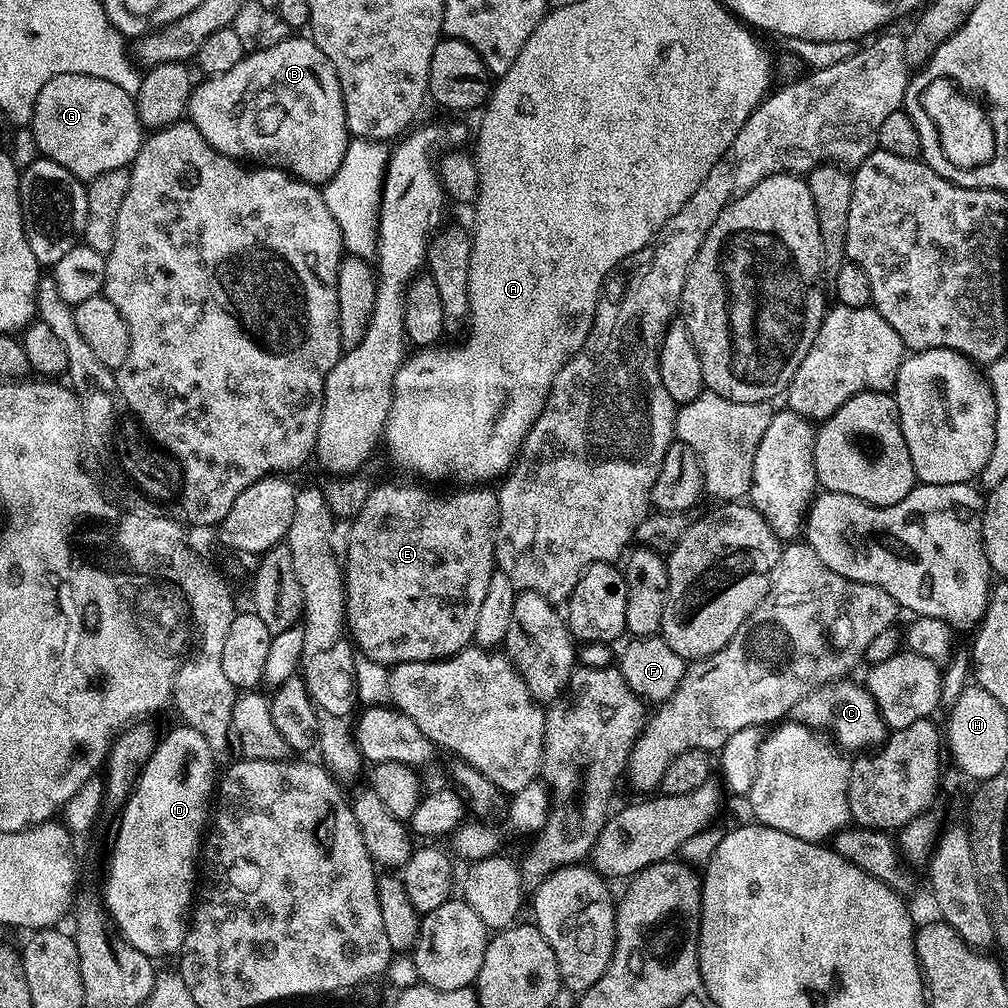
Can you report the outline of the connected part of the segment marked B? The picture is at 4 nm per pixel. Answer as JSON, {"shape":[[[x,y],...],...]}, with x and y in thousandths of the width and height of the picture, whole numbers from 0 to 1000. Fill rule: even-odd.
{"shape":[[[298,34],[287,36],[290,36],[287,40],[278,40],[275,44],[268,45],[267,48],[262,46],[257,50],[247,51],[238,59],[236,65],[232,65],[229,69],[224,69],[224,73],[199,78],[199,83],[197,80],[191,86],[190,97],[187,100],[187,111],[188,112],[189,122],[193,123],[200,133],[200,137],[204,137],[204,141],[208,141],[208,145],[212,145],[212,149],[216,149],[221,155],[229,155],[235,161],[249,161],[254,165],[277,167],[296,179],[305,179],[307,183],[321,185],[339,165],[340,155],[344,151],[347,140],[347,132],[343,125],[341,102],[339,101],[339,89],[337,88],[331,65],[323,58],[323,54],[319,54],[319,50],[315,50],[313,43],[308,38],[302,37],[301,40],[298,37],[301,35]]]}

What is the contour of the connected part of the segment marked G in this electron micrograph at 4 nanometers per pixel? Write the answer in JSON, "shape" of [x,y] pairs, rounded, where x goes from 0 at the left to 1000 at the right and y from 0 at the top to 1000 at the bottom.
{"shape":[[[58,73],[50,77],[36,98],[30,128],[43,158],[58,161],[58,165],[69,169],[69,173],[84,181],[90,181],[93,176],[109,169],[127,167],[135,158],[141,142],[141,124],[132,92],[121,89],[121,85],[113,85],[113,81],[105,81],[105,77],[85,73]]]}

